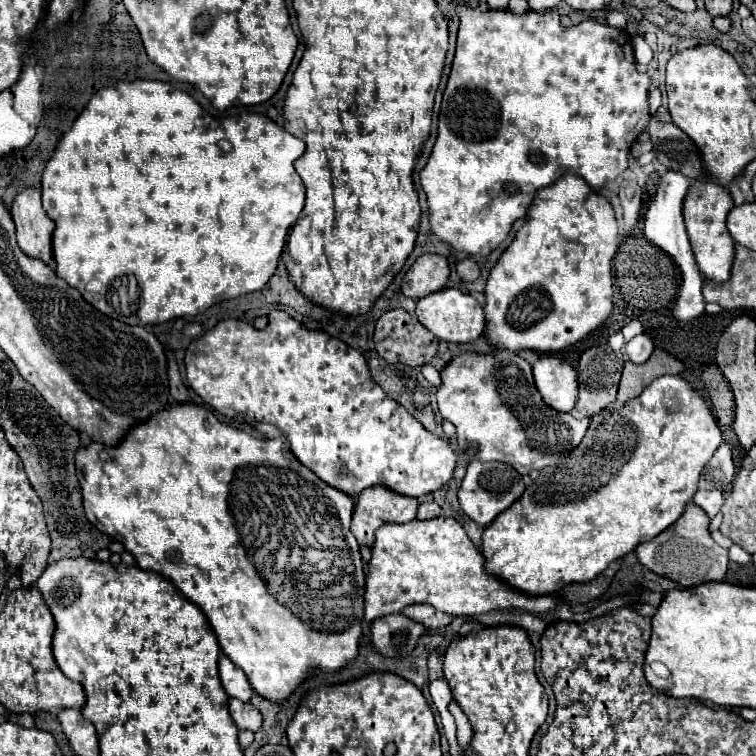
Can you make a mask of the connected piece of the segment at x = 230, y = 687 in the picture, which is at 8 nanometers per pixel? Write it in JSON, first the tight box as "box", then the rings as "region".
{"box":[220,656,252,702],"region":[[[228,656],[220,658],[220,680],[222,680],[222,686],[230,698],[250,702],[252,686],[246,680],[246,674],[236,664],[232,664],[232,660]]]}

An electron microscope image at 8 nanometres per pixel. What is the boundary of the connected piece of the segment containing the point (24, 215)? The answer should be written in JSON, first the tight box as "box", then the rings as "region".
{"box":[12,188,54,262],"region":[[[38,188],[22,190],[12,202],[12,218],[16,222],[16,236],[20,248],[32,258],[52,262],[52,230],[54,222],[44,212]]]}

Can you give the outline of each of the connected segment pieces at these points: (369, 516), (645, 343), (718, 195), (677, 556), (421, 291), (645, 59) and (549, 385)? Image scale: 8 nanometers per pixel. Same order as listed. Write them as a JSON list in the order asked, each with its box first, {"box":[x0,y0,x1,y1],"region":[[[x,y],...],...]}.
[{"box":[352,486,418,544],"region":[[[372,486],[356,498],[352,534],[358,544],[374,544],[374,532],[386,522],[408,522],[416,518],[418,500],[392,492],[388,486]]]},{"box":[626,334,654,364],"region":[[[648,334],[634,336],[630,342],[626,342],[626,356],[634,364],[648,362],[652,352],[654,352],[654,344],[652,344],[652,338]]]},{"box":[684,180,734,282],"region":[[[696,180],[684,200],[684,220],[688,238],[692,244],[692,252],[702,276],[710,282],[726,282],[730,278],[732,262],[734,262],[734,238],[726,228],[726,216],[732,210],[734,202],[726,188],[714,182]]]},{"box":[636,502,728,588],"region":[[[690,502],[686,506],[684,514],[670,528],[666,528],[662,534],[658,534],[656,538],[652,538],[636,548],[638,560],[652,572],[666,576],[684,588],[698,586],[698,584],[704,584],[710,580],[722,580],[728,570],[728,552],[722,550],[712,540],[708,526],[710,526],[708,514],[704,514],[704,510],[700,510],[700,506]]]},{"box":[400,254,450,300],"region":[[[422,254],[410,270],[404,274],[400,290],[404,296],[410,296],[414,300],[424,298],[432,292],[438,292],[444,288],[446,280],[450,276],[448,260],[440,254]]]},{"box":[632,36,652,64],"region":[[[634,36],[634,38],[632,38],[632,48],[634,48],[634,58],[636,58],[636,62],[650,64],[650,60],[652,60],[652,48],[650,48],[644,40],[636,40],[636,36]]]},{"box":[534,356,578,412],"region":[[[540,356],[534,362],[534,382],[544,402],[556,412],[570,412],[578,396],[576,370],[558,356]]]}]

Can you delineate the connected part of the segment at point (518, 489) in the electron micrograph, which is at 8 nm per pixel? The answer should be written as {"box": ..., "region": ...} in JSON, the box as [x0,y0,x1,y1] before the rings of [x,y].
{"box":[458,462,524,526],"region":[[[470,462],[462,486],[458,490],[458,502],[464,514],[468,514],[480,526],[488,526],[500,512],[510,508],[524,492],[522,476],[504,462]]]}

